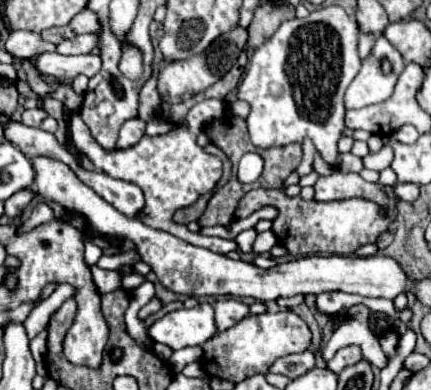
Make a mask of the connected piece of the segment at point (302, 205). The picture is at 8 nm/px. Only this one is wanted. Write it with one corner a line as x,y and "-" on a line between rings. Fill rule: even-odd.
250,190
236,208
236,218
246,218
254,210
260,210
264,206
274,206
278,210
276,220
272,222
272,230
276,232
276,238
280,244
286,246
288,254
352,254
360,244
376,242
382,232
388,232
398,208
396,200
390,198
388,212
380,212
378,204
372,204
370,200
360,198
348,198
348,200
334,200
334,202
318,202
318,200
304,200
300,196
286,196
280,190

